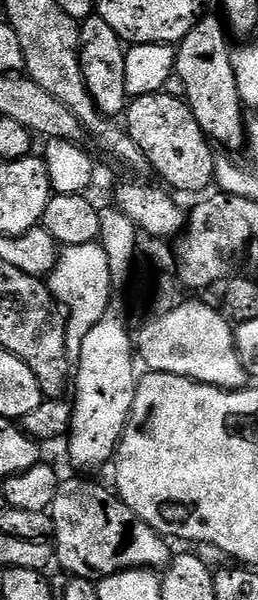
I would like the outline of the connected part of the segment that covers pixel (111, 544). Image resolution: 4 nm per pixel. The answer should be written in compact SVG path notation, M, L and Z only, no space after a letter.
M61 480L50 510L55 564L60 564L63 572L84 577L87 581L103 579L127 569L163 570L174 556L173 550L168 550L169 542L155 533L134 511L130 511L130 507L126 507L126 503L114 495L111 488L108 489L92 481Z

